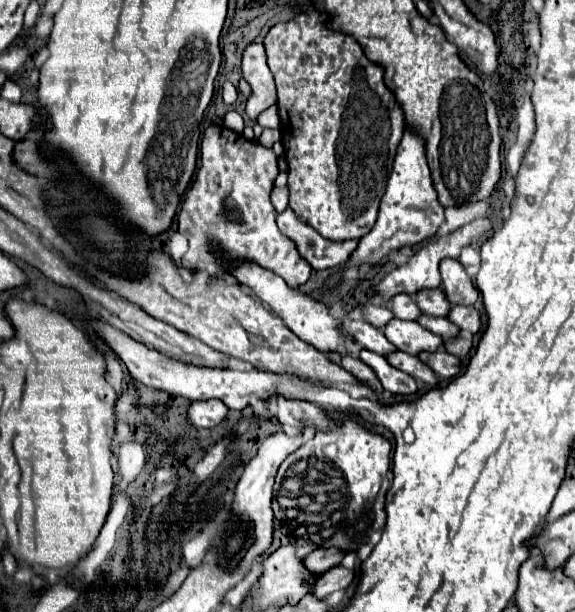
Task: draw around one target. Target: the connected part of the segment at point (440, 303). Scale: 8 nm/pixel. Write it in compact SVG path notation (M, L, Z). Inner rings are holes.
M440 287L436 289L422 289L414 295L414 301L418 305L418 309L424 315L432 315L432 317L444 317L450 311L450 303L444 299L444 293L440 291Z

